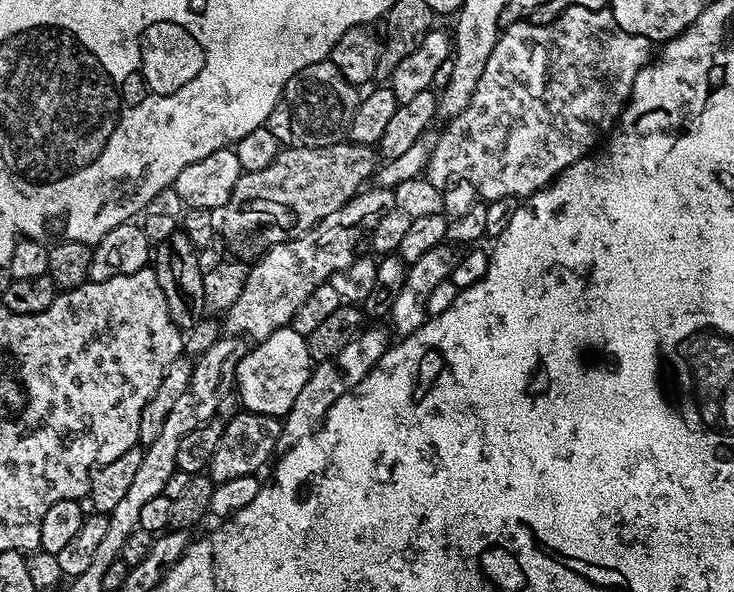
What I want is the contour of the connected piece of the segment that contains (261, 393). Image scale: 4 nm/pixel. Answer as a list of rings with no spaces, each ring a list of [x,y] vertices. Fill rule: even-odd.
[[[289,326],[274,330],[270,338],[253,343],[245,351],[236,367],[235,391],[240,393],[240,403],[249,412],[283,418],[298,398],[302,386],[310,378],[314,361],[308,353],[308,341]]]

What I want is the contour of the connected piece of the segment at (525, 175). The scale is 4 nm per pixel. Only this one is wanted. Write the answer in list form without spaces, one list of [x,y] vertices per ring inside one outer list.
[[[570,6],[549,24],[520,20],[507,25],[496,40],[466,110],[447,121],[444,133],[434,140],[431,175],[440,182],[468,183],[484,202],[533,196],[575,160],[589,155],[612,131],[628,103],[638,70],[653,55],[652,48],[654,52],[653,41],[645,36],[622,30],[608,8],[586,10],[586,6]]]

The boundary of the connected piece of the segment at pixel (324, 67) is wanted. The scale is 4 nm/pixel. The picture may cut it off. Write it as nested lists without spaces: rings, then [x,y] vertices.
[[[331,59],[314,62],[314,66],[306,66],[306,70],[298,70],[298,74],[294,74],[290,82],[286,82],[282,97],[290,106],[290,122],[294,124],[293,141],[302,148],[321,148],[341,143],[362,99],[361,93],[356,92],[359,92],[357,85],[349,82],[342,74],[342,70],[338,70],[338,66],[332,64]]]

